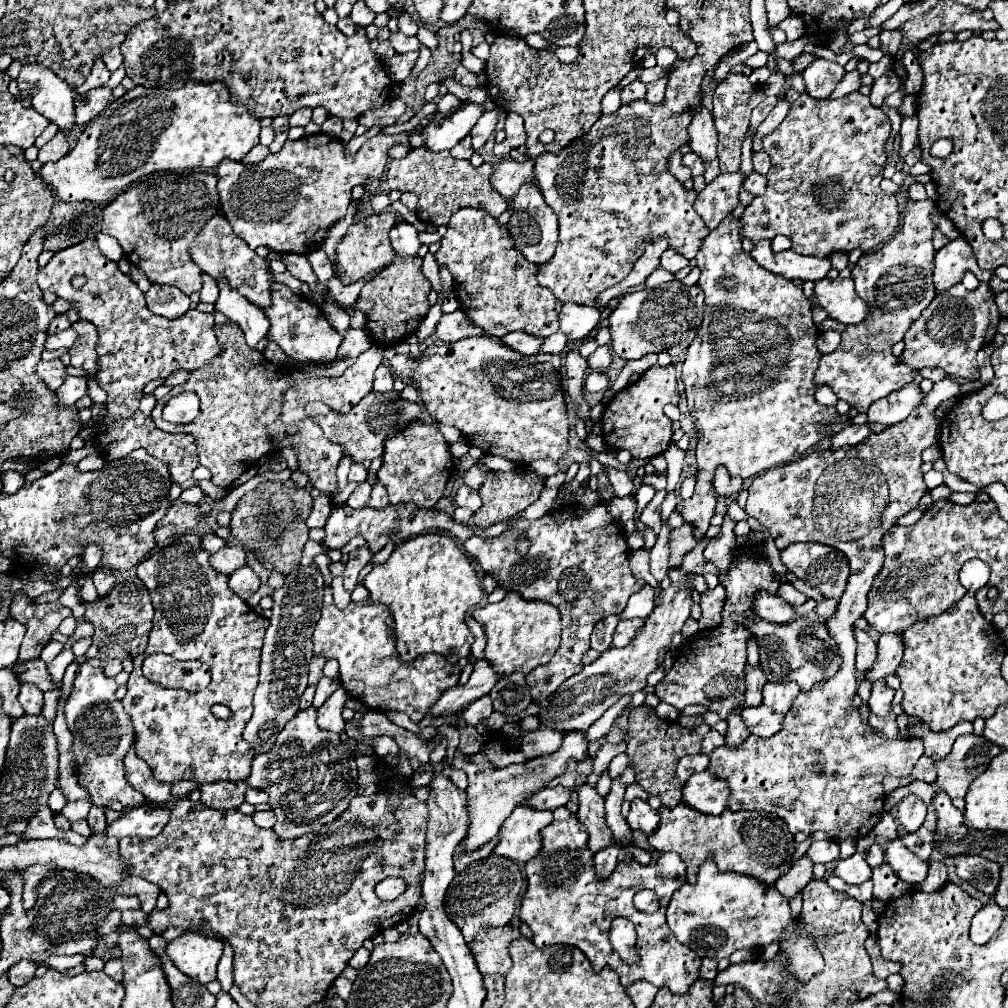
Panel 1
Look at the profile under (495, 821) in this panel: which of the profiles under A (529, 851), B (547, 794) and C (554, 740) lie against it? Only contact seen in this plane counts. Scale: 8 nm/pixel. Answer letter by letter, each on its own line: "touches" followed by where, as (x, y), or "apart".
A: touches (508, 816)
B: touches (535, 793)
C: touches (549, 753)

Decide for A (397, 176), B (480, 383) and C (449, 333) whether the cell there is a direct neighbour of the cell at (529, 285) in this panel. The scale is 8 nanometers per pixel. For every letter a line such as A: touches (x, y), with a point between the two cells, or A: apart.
A: touches (471, 207)
B: touches (493, 336)
C: touches (472, 322)

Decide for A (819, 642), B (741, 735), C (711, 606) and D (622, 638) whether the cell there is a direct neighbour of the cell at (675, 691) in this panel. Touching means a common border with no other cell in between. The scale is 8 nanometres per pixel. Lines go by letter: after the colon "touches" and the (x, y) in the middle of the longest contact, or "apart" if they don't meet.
A: touches (744, 627)
B: touches (733, 710)
C: touches (712, 627)
D: apart

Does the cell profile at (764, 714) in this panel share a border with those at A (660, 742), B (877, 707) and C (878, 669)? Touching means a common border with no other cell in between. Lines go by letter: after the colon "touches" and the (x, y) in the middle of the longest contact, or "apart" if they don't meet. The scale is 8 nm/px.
A: apart
B: apart
C: apart

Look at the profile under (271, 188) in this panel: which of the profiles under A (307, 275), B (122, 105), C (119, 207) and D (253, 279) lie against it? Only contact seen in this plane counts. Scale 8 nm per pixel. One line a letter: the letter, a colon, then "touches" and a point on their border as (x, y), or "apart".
A: touches (294, 253)
B: touches (226, 158)
C: touches (217, 192)
D: touches (236, 233)

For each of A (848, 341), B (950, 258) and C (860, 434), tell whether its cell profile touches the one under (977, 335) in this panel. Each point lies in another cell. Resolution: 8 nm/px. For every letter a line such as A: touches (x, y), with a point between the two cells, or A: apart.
A: touches (919, 315)
B: touches (948, 288)
C: apart

